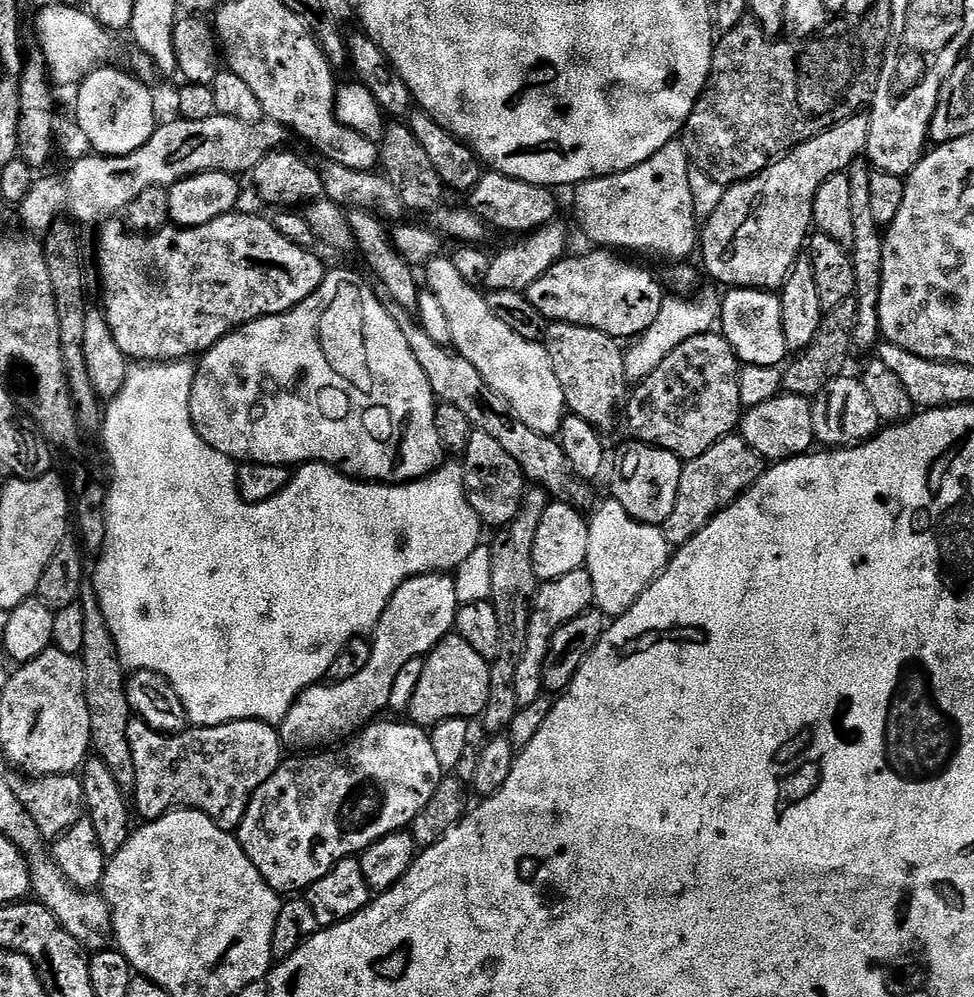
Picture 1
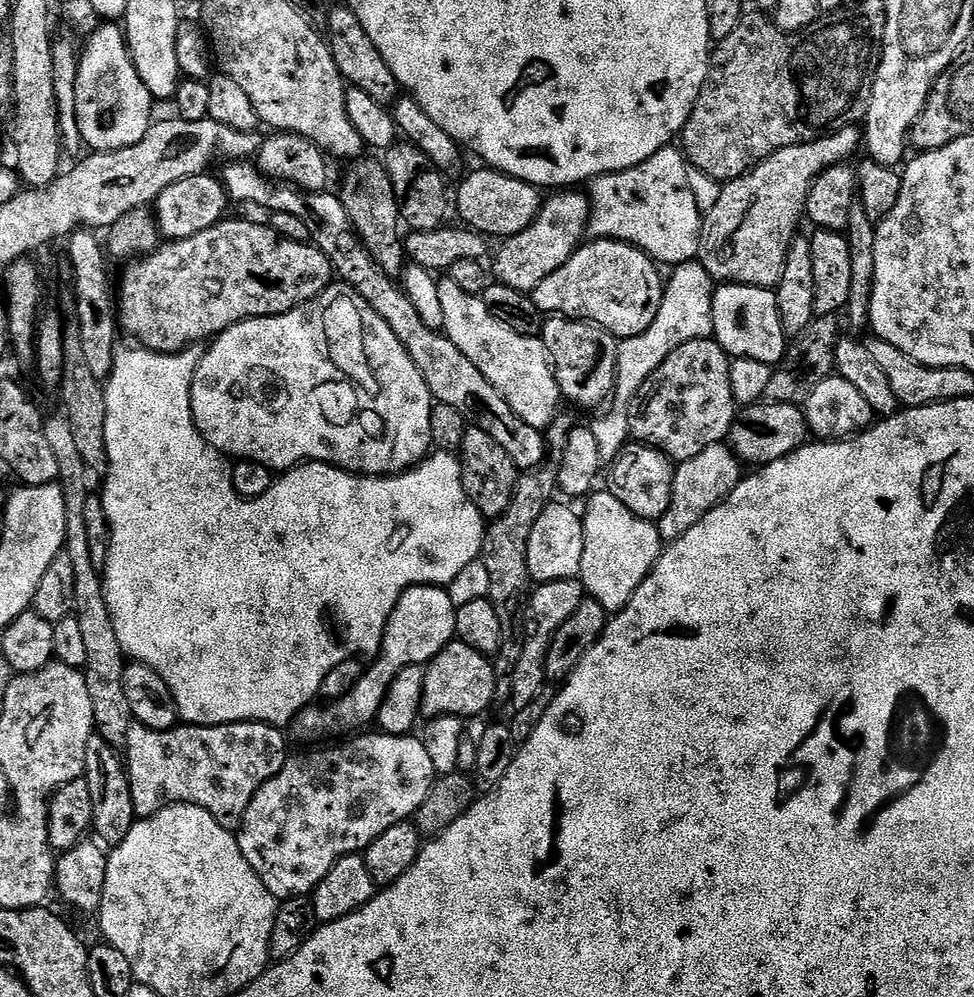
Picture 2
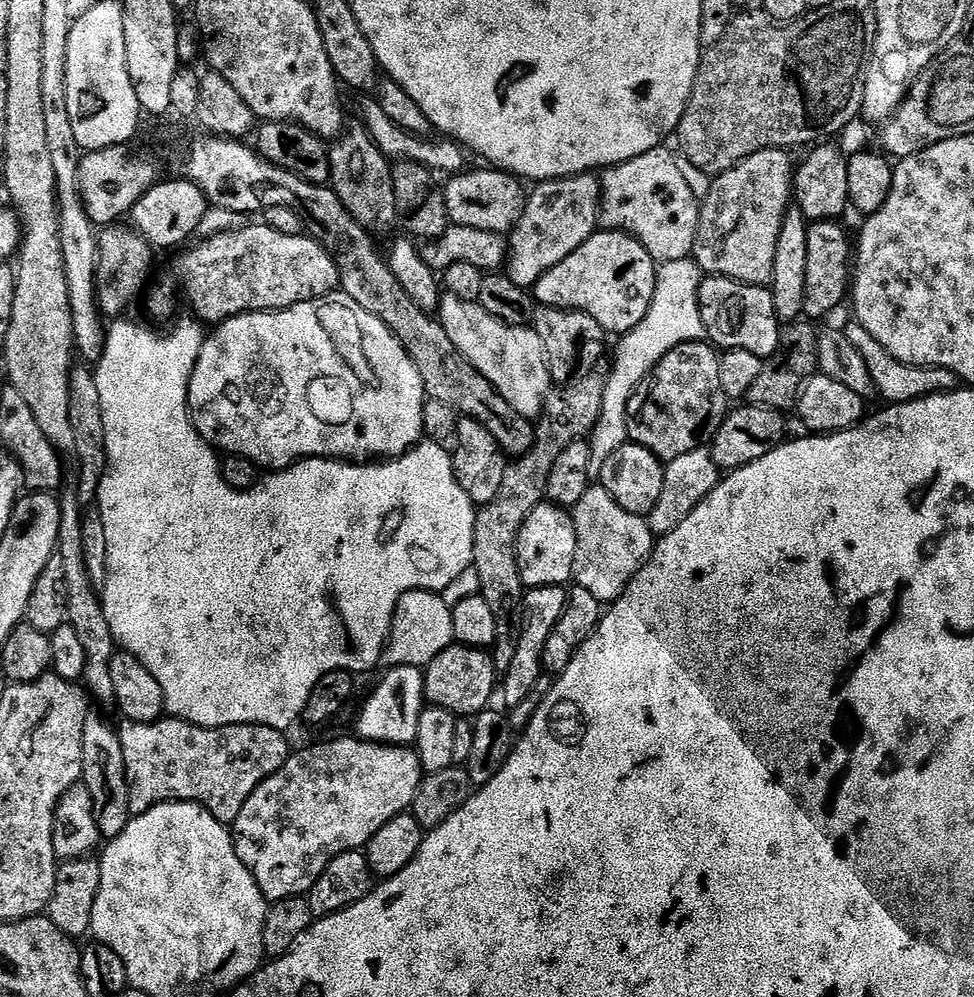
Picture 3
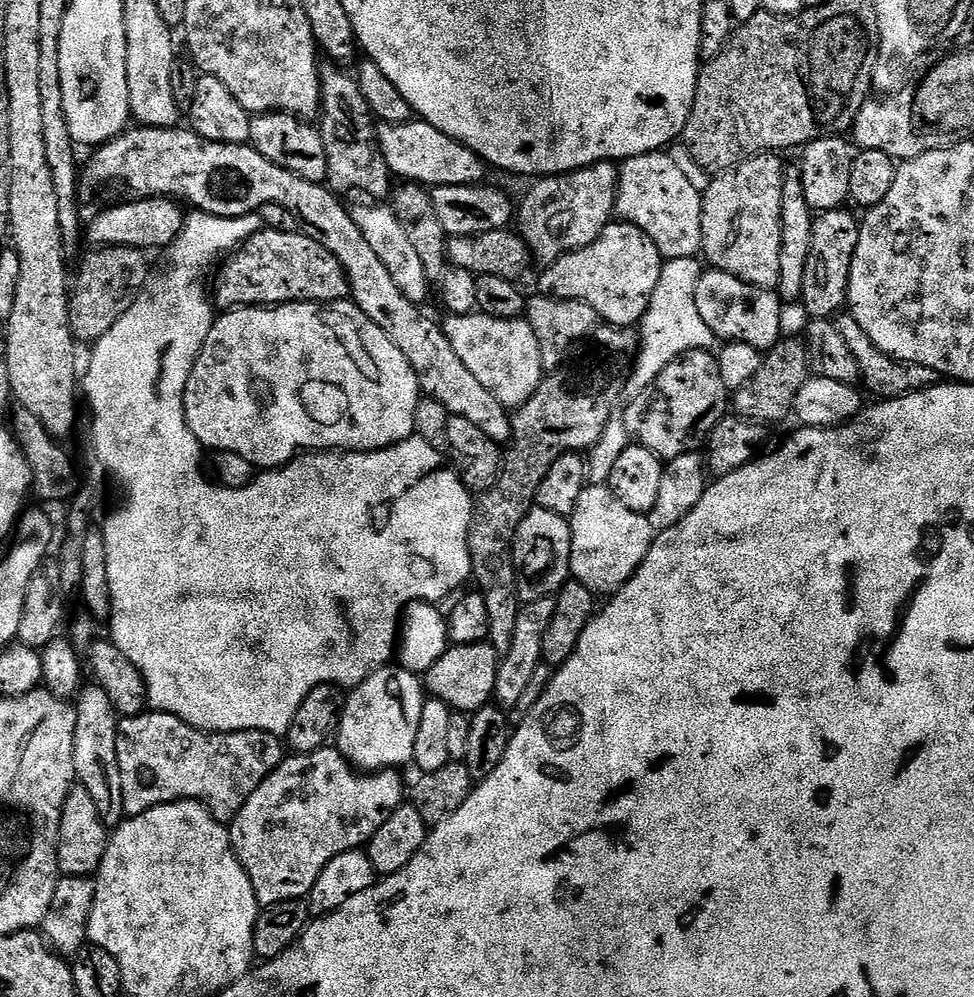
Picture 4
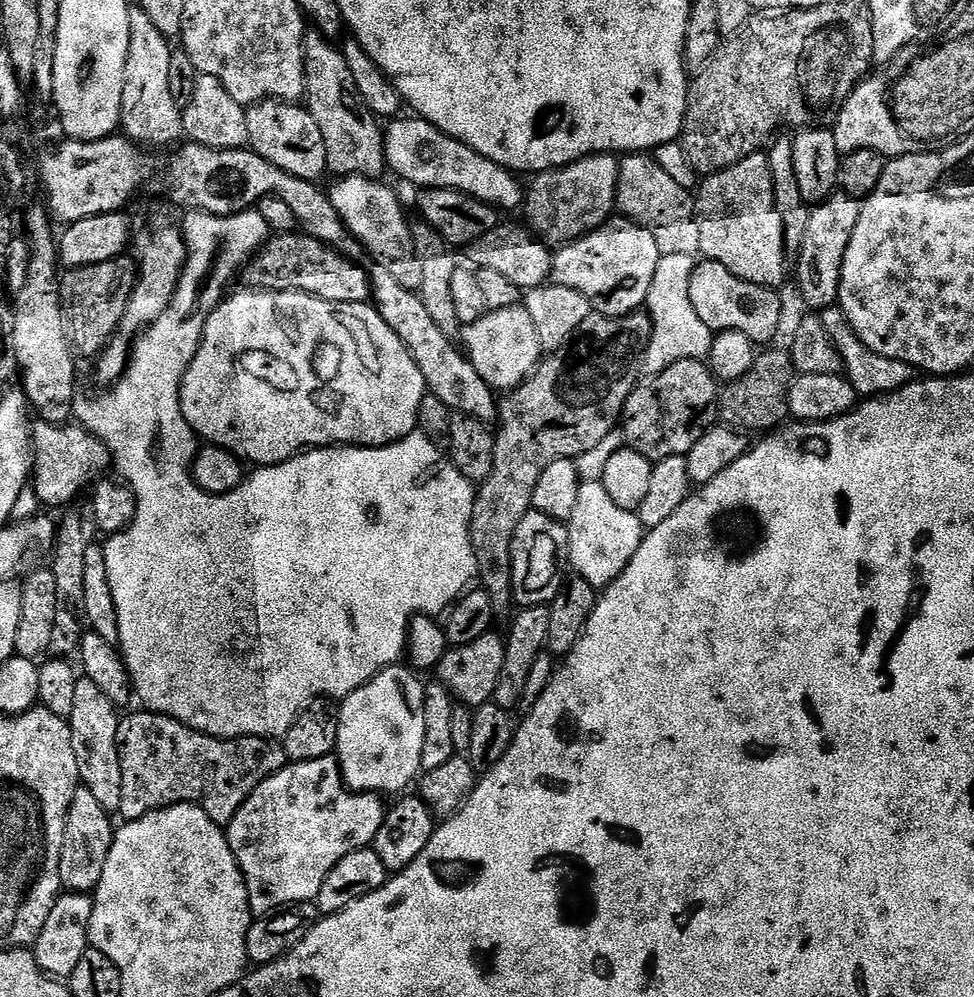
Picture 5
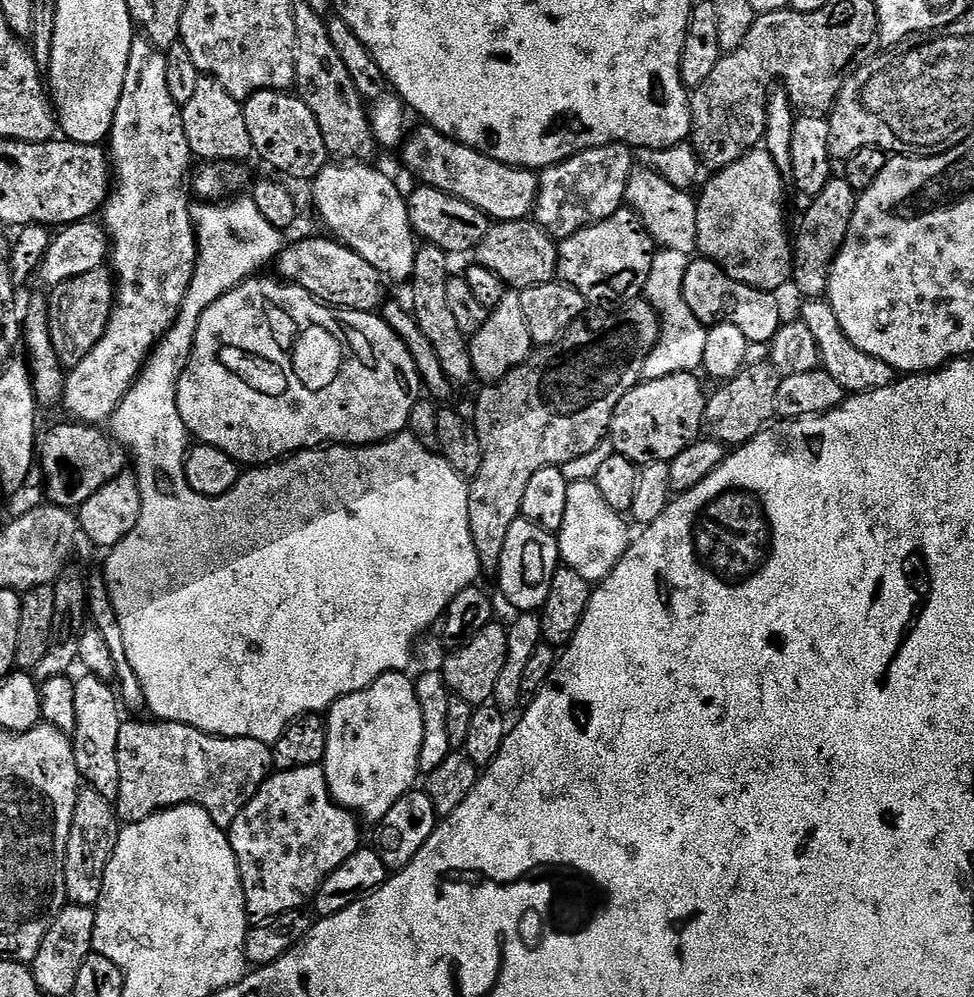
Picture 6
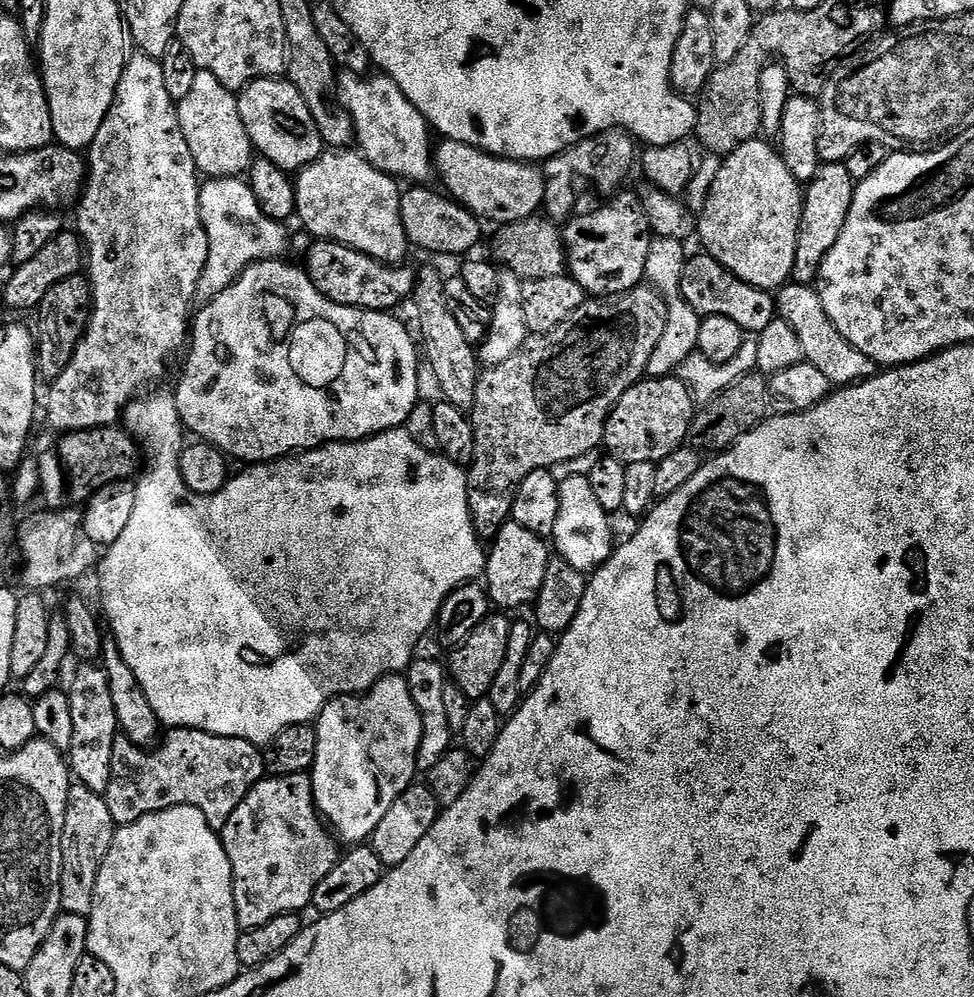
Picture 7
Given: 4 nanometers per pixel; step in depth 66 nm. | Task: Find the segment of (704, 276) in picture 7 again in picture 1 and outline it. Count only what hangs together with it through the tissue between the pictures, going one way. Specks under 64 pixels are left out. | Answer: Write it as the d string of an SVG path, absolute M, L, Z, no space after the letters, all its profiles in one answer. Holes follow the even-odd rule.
M733 288L725 293L724 301L720 304L720 310L718 309L718 328L724 340L734 350L737 361L741 365L783 365L790 353L786 346L786 334L782 334L779 295L762 288Z

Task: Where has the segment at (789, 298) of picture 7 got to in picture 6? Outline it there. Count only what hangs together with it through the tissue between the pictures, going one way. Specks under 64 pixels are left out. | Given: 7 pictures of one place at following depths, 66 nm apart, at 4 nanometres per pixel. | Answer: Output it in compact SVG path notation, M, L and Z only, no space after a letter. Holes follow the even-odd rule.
M808 298L803 303L802 321L810 328L810 333L817 342L817 353L820 355L819 367L828 372L830 378L834 378L834 382L838 382L838 386L844 388L845 393L869 392L882 386L888 386L897 379L896 369L882 362L882 358L862 354L862 350L858 350L858 346L854 346L854 342L846 338L846 330L838 326L838 318L834 318L834 310L828 305L827 299Z

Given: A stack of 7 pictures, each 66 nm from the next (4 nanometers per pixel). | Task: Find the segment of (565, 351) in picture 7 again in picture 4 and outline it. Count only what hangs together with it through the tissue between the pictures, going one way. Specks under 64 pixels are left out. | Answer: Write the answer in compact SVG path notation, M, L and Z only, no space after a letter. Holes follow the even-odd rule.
M596 326L590 333L592 353L569 359L563 367L549 371L538 390L512 416L514 439L503 453L498 482L479 497L468 531L468 549L472 559L471 579L486 598L493 622L511 622L521 610L516 567L512 561L512 543L518 526L536 504L542 478L568 452L584 454L595 447L606 424L617 411L616 399L632 372L640 346L635 327Z

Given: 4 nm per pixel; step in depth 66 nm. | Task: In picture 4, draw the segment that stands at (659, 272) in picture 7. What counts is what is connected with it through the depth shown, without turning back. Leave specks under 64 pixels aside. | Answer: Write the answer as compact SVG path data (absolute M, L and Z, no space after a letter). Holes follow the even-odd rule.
M695 257L665 261L638 328L640 346L632 372L622 388L629 399L640 396L674 358L689 352L690 349L707 351L715 344L716 337L700 317L696 307L695 286L704 271L698 263L700 262Z

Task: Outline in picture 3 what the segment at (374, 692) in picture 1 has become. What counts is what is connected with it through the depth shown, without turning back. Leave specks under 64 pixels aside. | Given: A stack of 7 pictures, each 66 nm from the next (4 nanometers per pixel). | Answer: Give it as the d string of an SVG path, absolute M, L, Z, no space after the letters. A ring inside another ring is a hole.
M407 592L398 602L392 615L392 629L388 631L388 642L382 657L385 665L394 668L423 669L442 650L454 643L452 609L448 608L438 592Z

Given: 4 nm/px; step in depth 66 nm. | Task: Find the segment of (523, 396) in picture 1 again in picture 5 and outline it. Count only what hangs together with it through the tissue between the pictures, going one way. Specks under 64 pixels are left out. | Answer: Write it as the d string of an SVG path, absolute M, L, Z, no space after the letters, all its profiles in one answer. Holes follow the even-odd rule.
M515 304L506 310L487 311L472 324L463 325L463 351L478 374L489 388L500 394L507 394L517 388L528 377L542 359L538 332L530 314Z

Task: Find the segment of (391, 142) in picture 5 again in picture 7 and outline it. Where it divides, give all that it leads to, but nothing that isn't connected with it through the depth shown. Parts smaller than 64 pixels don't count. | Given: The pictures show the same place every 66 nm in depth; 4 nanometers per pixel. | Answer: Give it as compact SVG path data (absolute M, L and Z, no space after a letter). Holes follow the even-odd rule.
M441 139L434 148L434 172L445 184L447 195L470 209L481 221L493 220L493 225L513 224L537 215L544 202L544 173L539 167L519 160L506 160L502 156L492 156L469 144L457 140Z

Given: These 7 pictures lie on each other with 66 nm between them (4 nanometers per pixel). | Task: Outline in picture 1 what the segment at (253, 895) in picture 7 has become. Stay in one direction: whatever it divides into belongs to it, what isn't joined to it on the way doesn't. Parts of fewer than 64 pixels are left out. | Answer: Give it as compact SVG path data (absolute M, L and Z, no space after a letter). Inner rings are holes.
M373 722L357 732L339 749L340 753L320 750L315 754L293 755L293 760L285 759L280 769L266 778L250 798L238 839L246 858L258 866L258 874L276 893L303 893L331 872L340 860L364 852L386 834L407 829L426 802L430 802L442 779L431 735L411 722L380 723Z

